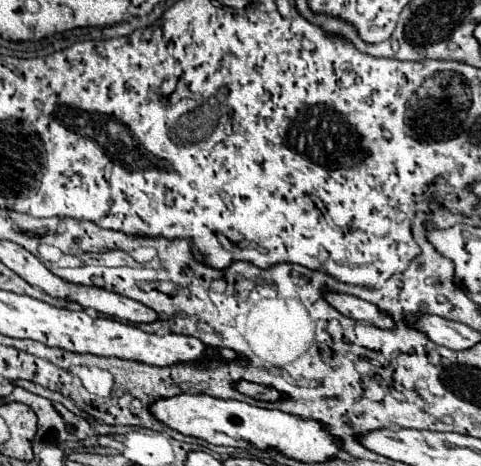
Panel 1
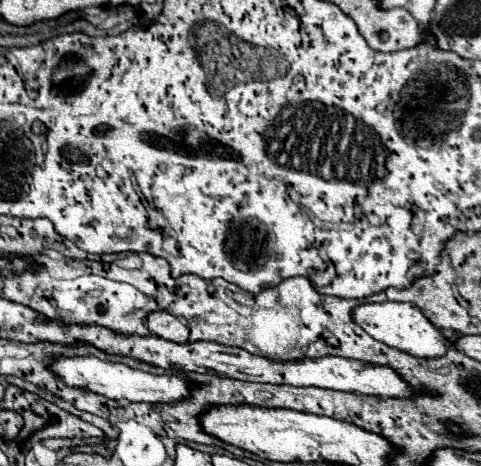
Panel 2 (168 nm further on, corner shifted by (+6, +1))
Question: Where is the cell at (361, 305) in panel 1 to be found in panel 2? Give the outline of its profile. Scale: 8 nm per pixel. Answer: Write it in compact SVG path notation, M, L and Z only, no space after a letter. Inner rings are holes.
M382 302L382 304L360 304L354 308L352 312L352 318L354 322L364 328L372 338L392 346L392 348L398 348L402 352L408 352L412 356L418 356L418 358L438 358L442 356L450 346L452 342L456 340L456 334L450 334L450 336L444 336L442 332L438 332L428 320L426 316L412 304L402 304L402 302Z

